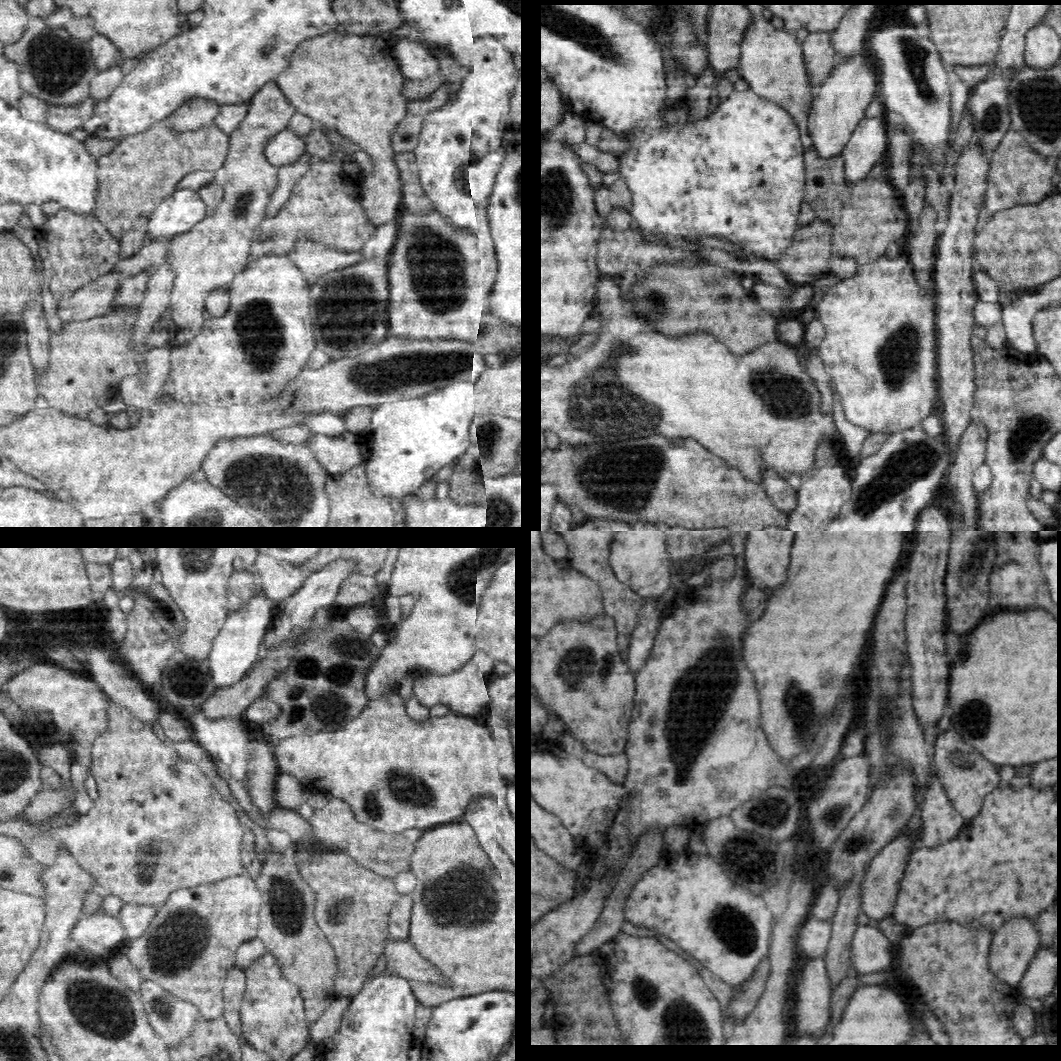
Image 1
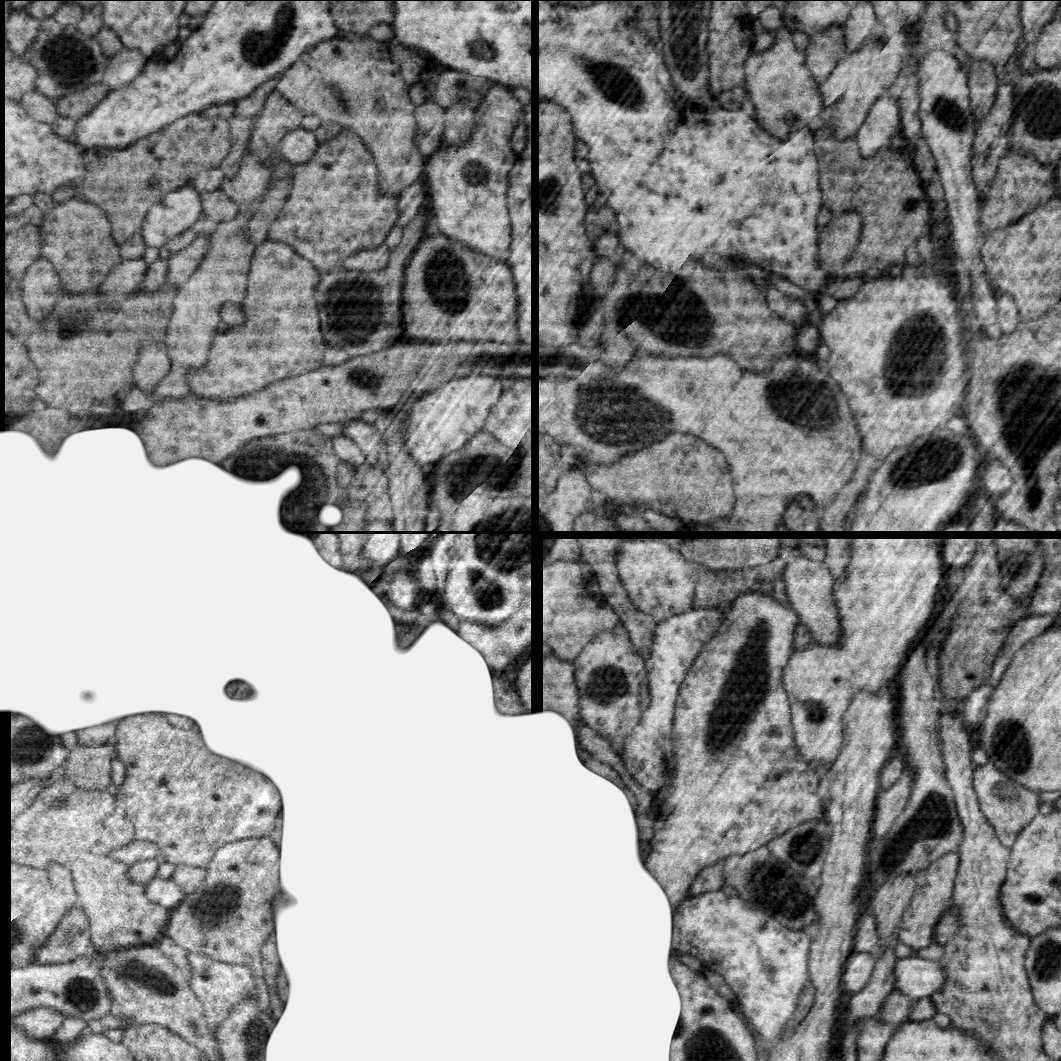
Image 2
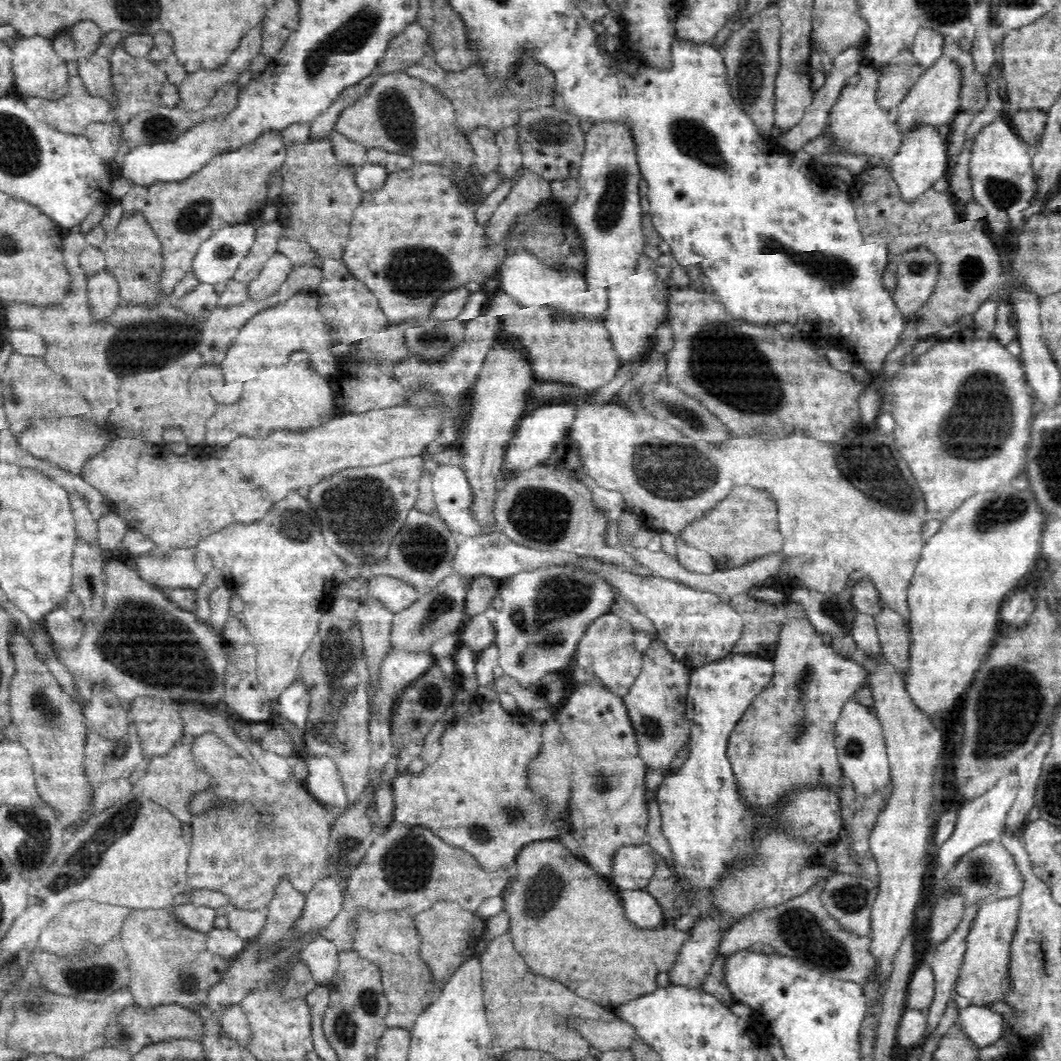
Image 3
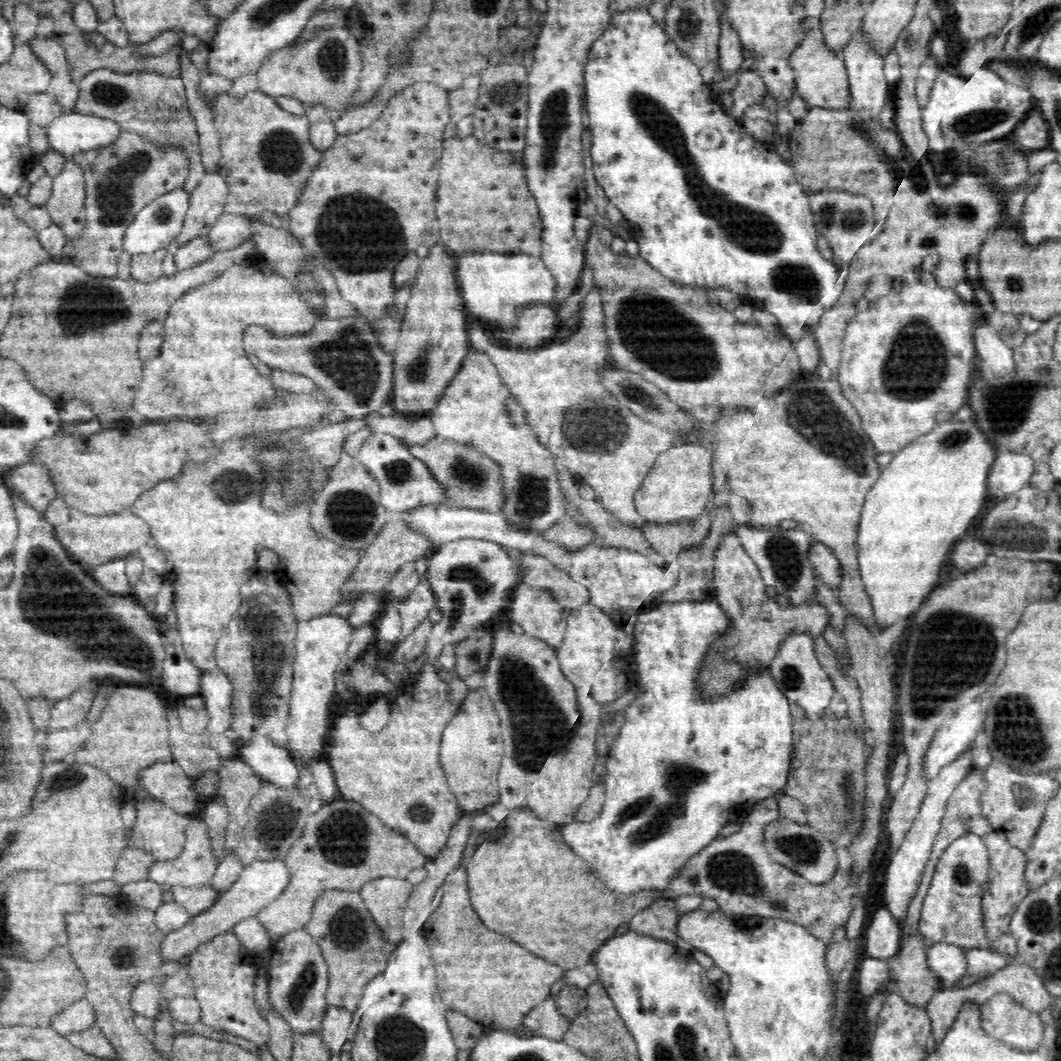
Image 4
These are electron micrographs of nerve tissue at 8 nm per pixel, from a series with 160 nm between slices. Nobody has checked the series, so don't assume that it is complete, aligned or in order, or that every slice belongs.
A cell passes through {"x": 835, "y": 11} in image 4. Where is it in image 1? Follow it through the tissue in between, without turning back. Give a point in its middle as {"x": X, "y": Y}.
{"x": 821, "y": 55}

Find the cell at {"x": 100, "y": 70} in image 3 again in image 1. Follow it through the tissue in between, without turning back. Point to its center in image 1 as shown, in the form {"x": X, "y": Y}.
{"x": 9, "y": 21}

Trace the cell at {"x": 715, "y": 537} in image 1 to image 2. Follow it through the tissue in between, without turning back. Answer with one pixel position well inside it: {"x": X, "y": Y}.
{"x": 791, "y": 433}

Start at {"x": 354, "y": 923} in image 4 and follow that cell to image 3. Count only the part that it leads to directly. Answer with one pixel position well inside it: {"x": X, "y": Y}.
{"x": 392, "y": 942}

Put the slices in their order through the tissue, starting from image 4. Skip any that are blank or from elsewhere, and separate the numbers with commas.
4, 3, 2, 1

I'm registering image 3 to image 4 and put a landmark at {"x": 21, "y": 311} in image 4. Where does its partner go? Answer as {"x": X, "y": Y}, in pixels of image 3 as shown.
{"x": 80, "y": 342}

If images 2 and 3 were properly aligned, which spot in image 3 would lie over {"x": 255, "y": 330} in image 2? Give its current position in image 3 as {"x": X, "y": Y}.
{"x": 332, "y": 361}

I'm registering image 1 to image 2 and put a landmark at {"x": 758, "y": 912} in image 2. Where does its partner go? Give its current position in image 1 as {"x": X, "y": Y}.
{"x": 732, "y": 881}

